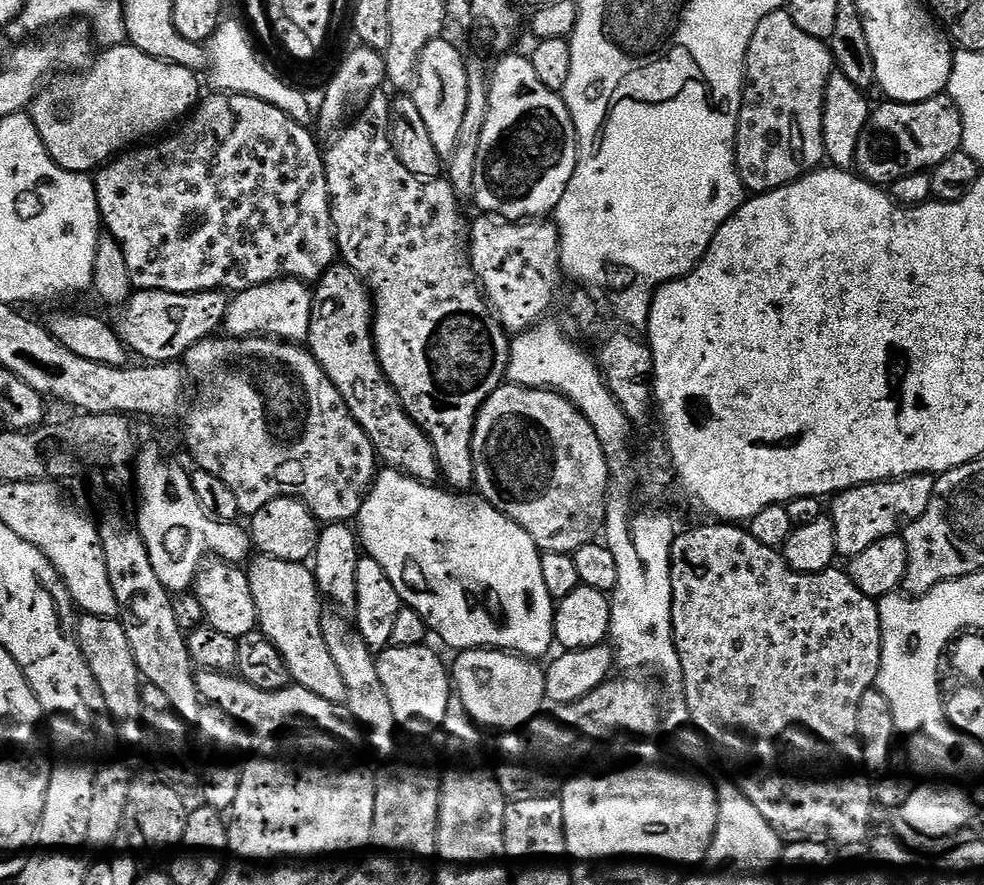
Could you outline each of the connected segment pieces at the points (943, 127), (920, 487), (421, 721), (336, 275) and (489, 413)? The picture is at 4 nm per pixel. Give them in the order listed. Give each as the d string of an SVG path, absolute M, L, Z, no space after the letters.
M946 94L913 104L883 103L869 111L856 151L855 171L871 184L890 186L898 178L928 172L942 158L961 151L962 118L958 106Z
M921 474L904 476L900 480L878 480L835 493L830 500L830 515L837 557L857 556L882 538L901 535L904 529L926 514L926 506L930 506L935 485L935 475Z
M427 643L418 646L389 646L376 656L378 678L390 697L397 729L412 736L428 736L439 729L446 718L446 706L454 694L450 668Z
M337 262L322 274L322 278L315 281L312 294L312 317L306 347L313 358L322 366L322 370L334 382L338 394L346 402L350 414L366 430L370 442L374 446L377 457L387 467L396 472L405 472L410 478L420 480L423 484L435 485L440 476L440 467L434 454L434 446L430 446L430 438L410 417L400 404L398 394L390 386L386 374L376 357L376 344L372 340L372 293L368 291L367 284L347 264Z
M505 383L480 407L472 435L474 488L506 514L545 552L577 552L601 535L608 509L608 463L594 426L564 396L548 388L521 388Z

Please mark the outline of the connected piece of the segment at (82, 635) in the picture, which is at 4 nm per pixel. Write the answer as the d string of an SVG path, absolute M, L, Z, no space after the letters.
M81 615L81 620L77 619L74 624L74 643L79 646L80 653L84 655L84 661L86 666L90 666L90 674L94 674L94 682L98 682L98 690L102 690L102 698L106 698L106 710L112 716L112 722L116 725L116 735L121 741L124 740L128 744L132 744L135 740L143 741L145 739L146 733L144 730L144 722L140 719L142 714L142 677L140 671L138 670L138 662L134 662L134 650L130 650L130 641L126 638L126 630L120 625L119 619L112 619L110 617L96 617L89 615Z

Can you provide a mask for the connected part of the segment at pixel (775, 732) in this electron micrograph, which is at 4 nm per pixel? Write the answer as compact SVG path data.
M732 522L715 523L692 528L689 532L681 531L672 547L672 643L676 645L684 671L684 701L690 710L692 724L710 745L711 751L720 755L721 762L732 775L729 777L740 787L742 794L758 806L758 814L762 814L777 832L789 832L792 838L827 838L833 845L860 844L872 828L874 788L870 780L868 784L869 777L862 771L862 750L856 739L856 727L858 702L862 702L862 694L875 685L876 675L880 672L882 626L879 603L862 594L847 571L840 569L839 572L839 567L833 566L818 574L793 572L777 549L762 546L758 538L748 533L747 527Z

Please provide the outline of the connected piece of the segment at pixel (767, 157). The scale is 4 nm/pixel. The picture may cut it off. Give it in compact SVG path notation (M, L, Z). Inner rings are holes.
M787 10L770 14L758 22L758 30L754 30L750 38L748 57L744 63L744 101L736 131L736 169L749 193L772 192L793 184L825 163L822 138L824 90L833 70L832 53L827 43L798 30Z

